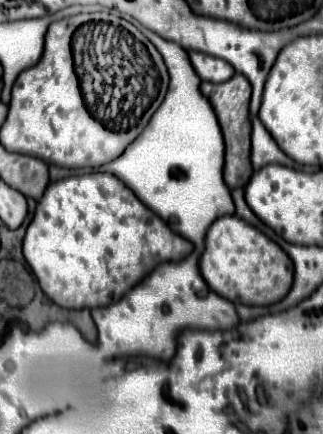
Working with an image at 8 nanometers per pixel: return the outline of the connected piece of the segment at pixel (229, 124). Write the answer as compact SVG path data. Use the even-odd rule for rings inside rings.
M234 75L226 83L202 83L202 95L212 103L218 123L222 127L224 143L226 143L226 165L224 165L224 179L230 189L246 187L252 177L252 163L250 163L250 117L248 117L248 103L252 87L244 75Z

